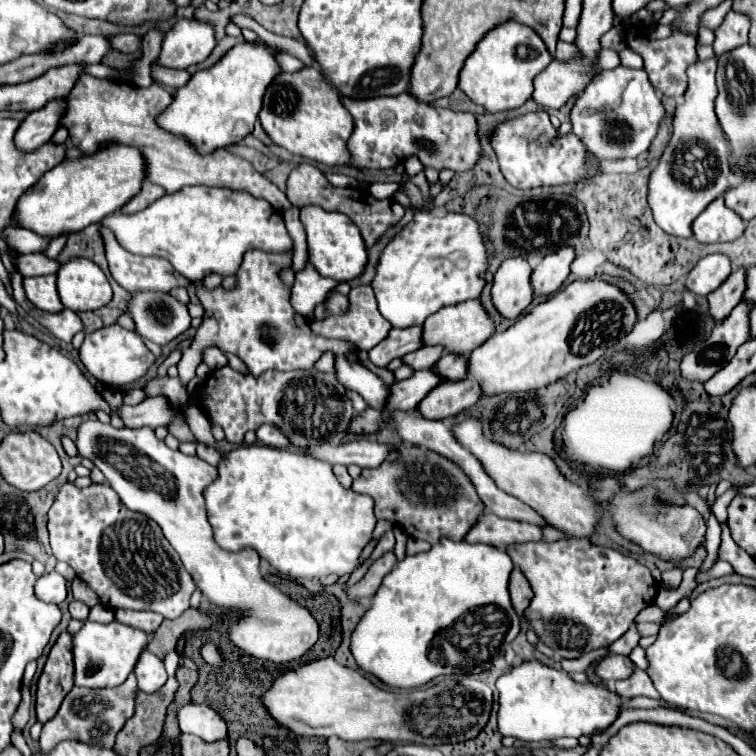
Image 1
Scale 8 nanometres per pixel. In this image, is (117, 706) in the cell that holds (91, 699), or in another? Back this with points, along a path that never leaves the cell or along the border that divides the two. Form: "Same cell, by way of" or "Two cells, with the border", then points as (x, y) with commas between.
Same cell, by way of (105, 694)

